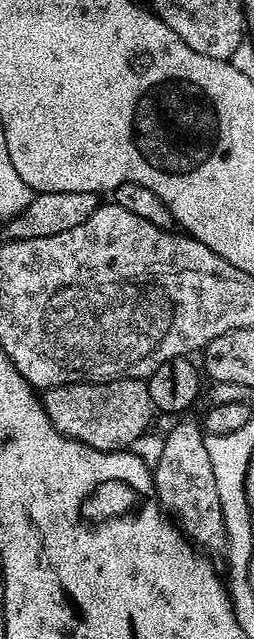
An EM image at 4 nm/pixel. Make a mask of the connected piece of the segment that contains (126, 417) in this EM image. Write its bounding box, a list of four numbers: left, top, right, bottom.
[43,380,155,452]

